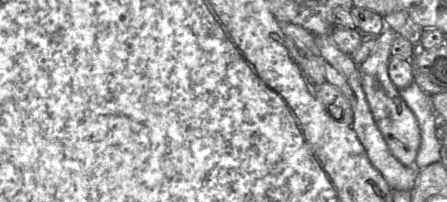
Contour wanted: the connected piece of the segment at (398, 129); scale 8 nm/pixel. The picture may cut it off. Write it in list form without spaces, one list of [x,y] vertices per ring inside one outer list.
[[[384,27],[377,36],[371,54],[358,65],[363,91],[374,121],[379,128],[389,151],[403,165],[412,165],[417,157],[421,142],[420,128],[414,113],[404,102],[398,89],[388,74],[388,63],[391,57],[391,44],[398,35],[393,29]]]

